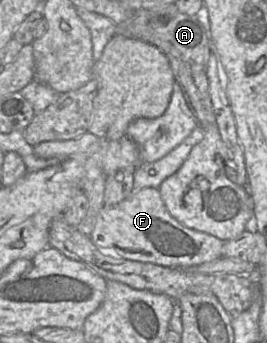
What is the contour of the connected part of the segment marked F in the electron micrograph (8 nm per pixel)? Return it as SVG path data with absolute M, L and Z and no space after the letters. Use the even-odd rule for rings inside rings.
M158 188L135 190L128 198L112 206L104 206L96 216L89 234L92 242L101 250L124 259L148 262L171 268L197 266L221 257L223 241L213 235L188 228L168 212Z

